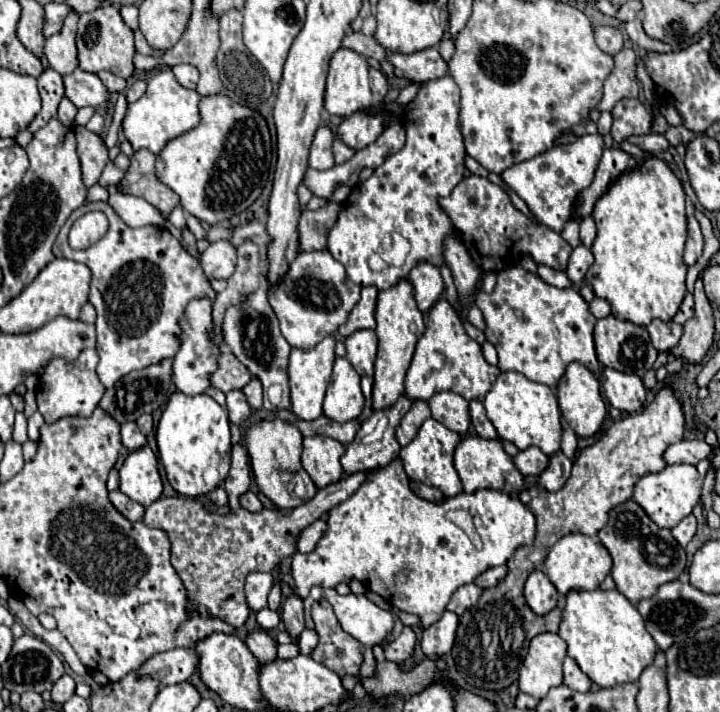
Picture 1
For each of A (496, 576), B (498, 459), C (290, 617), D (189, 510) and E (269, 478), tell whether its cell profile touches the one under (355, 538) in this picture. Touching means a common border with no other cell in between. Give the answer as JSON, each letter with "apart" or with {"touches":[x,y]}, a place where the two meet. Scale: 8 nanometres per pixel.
{"A":{"touches":[488,569]},"B":{"touches":[491,489]},"C":{"touches":[297,594]},"D":{"touches":[350,495]},"E":"apart"}

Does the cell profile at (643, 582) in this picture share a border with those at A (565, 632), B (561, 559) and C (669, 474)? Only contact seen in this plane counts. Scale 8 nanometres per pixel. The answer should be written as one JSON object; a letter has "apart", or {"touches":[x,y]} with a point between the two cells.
{"A":{"touches":[625,596]},"B":{"touches":[608,552]},"C":{"touches":[648,515]}}

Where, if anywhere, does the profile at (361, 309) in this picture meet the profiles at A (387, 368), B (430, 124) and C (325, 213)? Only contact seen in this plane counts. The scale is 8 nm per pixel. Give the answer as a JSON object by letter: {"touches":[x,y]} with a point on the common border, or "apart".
{"A":{"touches":[375,310]},"B":{"touches":[371,285]},"C":"apart"}

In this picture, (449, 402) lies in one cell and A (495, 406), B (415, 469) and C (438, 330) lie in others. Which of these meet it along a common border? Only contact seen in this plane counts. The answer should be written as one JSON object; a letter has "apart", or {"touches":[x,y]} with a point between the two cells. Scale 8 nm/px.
{"A":"apart","B":{"touches":[445,426]},"C":{"touches":[451,391]}}

